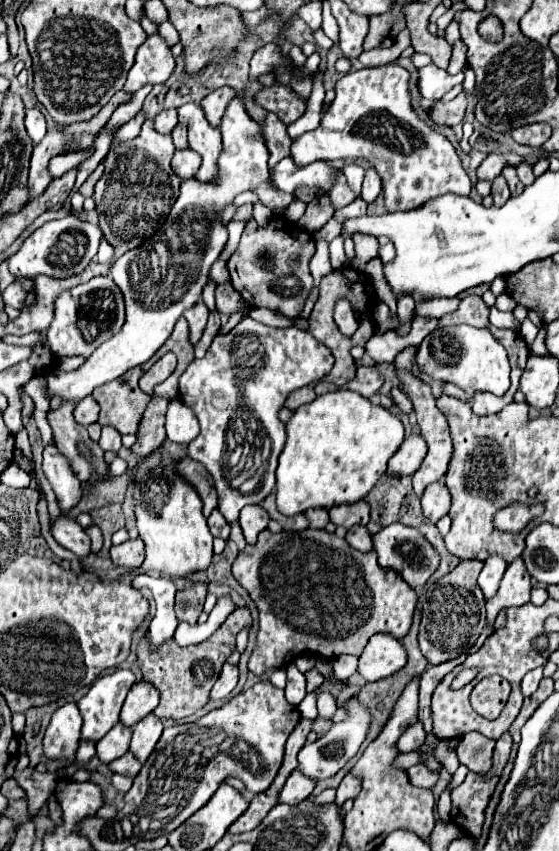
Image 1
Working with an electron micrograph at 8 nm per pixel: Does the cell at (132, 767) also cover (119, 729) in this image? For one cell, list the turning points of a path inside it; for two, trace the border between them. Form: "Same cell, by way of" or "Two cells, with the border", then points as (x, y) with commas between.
Two cells, with the border (106, 768), (109, 766), (109, 763), (111, 763), (111, 761), (114, 761), (115, 759), (122, 757), (123, 755), (125, 755), (126, 752), (128, 752)

